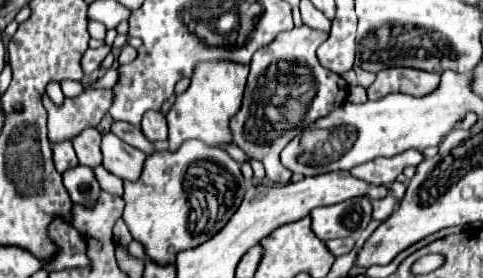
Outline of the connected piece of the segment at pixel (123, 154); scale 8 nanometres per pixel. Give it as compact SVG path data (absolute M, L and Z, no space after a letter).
M103 133L103 167L123 181L137 181L143 171L143 163L147 155L135 147L127 147L113 133Z

